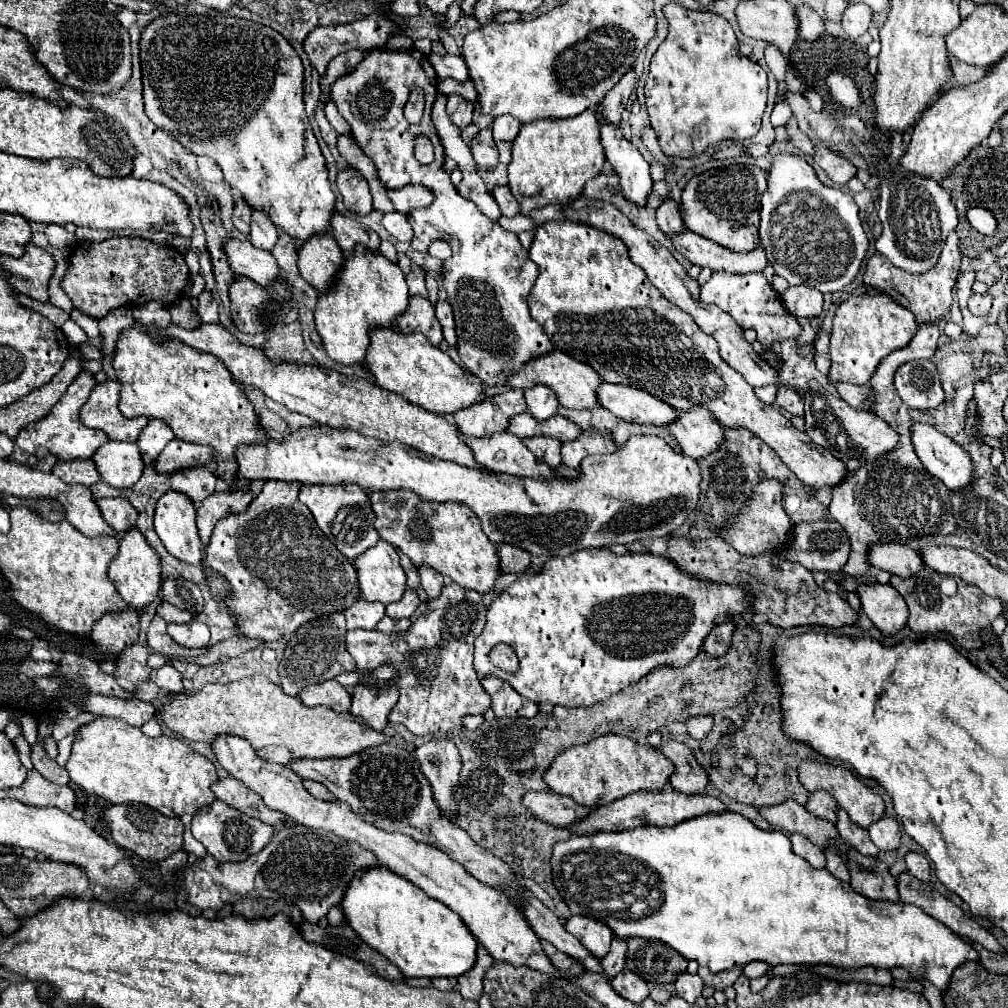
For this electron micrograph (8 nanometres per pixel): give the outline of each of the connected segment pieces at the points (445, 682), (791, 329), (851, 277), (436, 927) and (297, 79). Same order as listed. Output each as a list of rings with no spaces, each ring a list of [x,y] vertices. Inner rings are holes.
[[[447,583],[443,587],[443,593],[439,599],[429,601],[429,611],[425,615],[421,615],[407,633],[401,635],[387,635],[387,633],[379,633],[379,631],[367,631],[367,629],[355,629],[355,631],[347,631],[345,635],[345,647],[349,651],[349,655],[355,659],[357,663],[357,671],[367,671],[367,669],[375,669],[377,665],[383,663],[391,663],[397,667],[401,679],[397,679],[397,687],[399,687],[399,701],[393,707],[388,715],[389,723],[403,723],[411,733],[415,735],[437,735],[437,733],[455,733],[461,731],[461,717],[469,715],[469,713],[485,713],[485,709],[489,709],[491,699],[489,695],[483,691],[479,677],[475,673],[473,666],[474,661],[474,641],[475,637],[483,631],[485,627],[485,615],[487,615],[487,607],[483,605],[483,599],[477,591],[465,589],[457,583]],[[433,647],[439,647],[439,659],[435,665],[423,665],[419,661],[421,655]]]
[[[715,271],[711,279],[701,287],[701,301],[721,307],[737,321],[741,329],[755,329],[757,341],[765,347],[773,347],[775,343],[781,343],[789,337],[797,337],[801,333],[797,319],[783,307],[779,293],[767,283],[763,273],[737,275],[727,271]]]
[[[787,151],[773,157],[767,183],[769,187],[761,197],[763,209],[761,209],[759,233],[763,249],[767,253],[767,261],[775,269],[775,273],[785,277],[789,285],[809,285],[819,289],[821,293],[841,291],[843,287],[853,283],[869,249],[869,239],[857,215],[857,203],[853,201],[853,195],[823,185],[817,179],[815,169],[805,161],[803,155]]]
[[[377,865],[365,873],[357,873],[341,901],[341,907],[345,911],[347,923],[357,931],[357,935],[381,955],[385,955],[393,965],[397,965],[405,977],[459,977],[467,973],[477,961],[477,939],[463,919],[447,905],[431,899],[423,889],[407,879],[401,879],[387,867]]]
[[[167,13],[157,19],[153,19],[147,27],[141,29],[141,41],[139,41],[139,59],[141,59],[141,81],[143,81],[143,101],[145,101],[145,113],[147,117],[161,129],[169,131],[177,141],[193,151],[195,155],[211,157],[223,171],[225,181],[239,189],[245,201],[253,209],[263,209],[271,215],[273,223],[287,231],[297,241],[307,241],[313,233],[327,233],[331,213],[335,211],[335,195],[327,181],[327,167],[325,157],[317,145],[317,139],[313,135],[311,123],[305,115],[305,103],[303,103],[303,63],[299,53],[291,47],[291,43],[271,27],[245,21],[239,17],[229,17],[225,13],[219,15],[181,15],[181,13]]]

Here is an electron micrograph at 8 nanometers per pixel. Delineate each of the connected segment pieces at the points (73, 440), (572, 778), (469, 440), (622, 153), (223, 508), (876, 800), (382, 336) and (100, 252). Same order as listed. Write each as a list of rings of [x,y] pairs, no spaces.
[[[89,371],[79,373],[79,377],[69,385],[65,395],[59,399],[59,403],[51,409],[51,413],[47,417],[43,417],[41,421],[29,423],[25,429],[21,429],[21,433],[17,435],[17,445],[21,447],[21,451],[35,453],[35,447],[45,447],[49,453],[57,455],[57,459],[61,459],[61,461],[71,461],[71,459],[79,459],[79,457],[87,457],[87,459],[93,457],[93,453],[103,443],[109,441],[109,437],[103,431],[85,427],[79,419],[79,409],[87,401],[93,387],[95,387],[93,375]]]
[[[603,735],[603,737],[597,737],[595,741],[589,741],[585,745],[577,745],[577,747],[563,751],[559,757],[555,757],[553,765],[545,771],[543,779],[555,793],[569,795],[579,805],[603,807],[615,799],[621,799],[629,793],[635,793],[635,791],[659,791],[659,789],[663,789],[663,785],[673,775],[673,771],[675,771],[675,765],[659,749],[655,749],[651,745],[641,745],[625,735]]]
[[[457,431],[459,437],[473,449],[473,457],[479,465],[485,469],[493,469],[499,473],[511,473],[511,475],[521,475],[521,477],[553,477],[553,469],[549,465],[543,465],[543,461],[537,461],[537,457],[523,445],[523,441],[511,433],[493,433],[493,437],[465,437],[461,431]]]
[[[601,115],[601,143],[605,157],[619,177],[621,195],[637,207],[645,207],[653,191],[653,179],[649,175],[649,163],[643,159],[639,149],[623,139],[621,129],[609,125]]]
[[[225,489],[225,491],[215,491],[209,495],[205,501],[197,505],[197,527],[201,535],[201,543],[205,545],[211,537],[211,531],[219,519],[223,519],[229,513],[239,513],[245,511],[245,505],[253,501],[253,493],[237,493],[237,489]]]
[[[803,761],[801,767],[799,767],[799,781],[801,785],[807,789],[807,791],[817,791],[817,789],[825,789],[827,793],[831,793],[837,801],[837,805],[841,809],[847,811],[849,819],[855,823],[855,825],[861,825],[861,827],[869,827],[871,823],[879,821],[881,815],[885,813],[885,803],[879,795],[875,795],[869,787],[865,787],[849,769],[845,767],[835,767],[835,765],[829,765],[829,763],[813,763],[813,761]]]
[[[375,327],[369,331],[371,343],[365,355],[365,365],[375,377],[375,383],[387,391],[399,393],[413,405],[419,405],[435,415],[451,415],[485,399],[481,383],[463,371],[447,353],[433,347],[421,333],[401,333],[395,327]]]
[[[111,237],[101,243],[77,241],[71,249],[69,269],[61,287],[79,311],[101,319],[117,307],[143,305],[151,299],[171,305],[183,297],[187,283],[189,269],[183,253],[175,247],[157,245],[139,237]]]

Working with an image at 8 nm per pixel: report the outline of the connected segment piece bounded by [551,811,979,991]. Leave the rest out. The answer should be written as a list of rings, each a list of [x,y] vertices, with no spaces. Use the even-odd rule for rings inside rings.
[[[723,811],[723,813],[709,813],[701,817],[693,817],[689,821],[681,821],[673,827],[653,827],[653,825],[641,825],[627,831],[597,831],[595,835],[573,835],[567,841],[559,841],[553,845],[551,855],[551,867],[553,867],[553,883],[557,891],[561,893],[563,901],[569,905],[573,915],[585,915],[591,919],[597,919],[611,927],[615,937],[629,939],[629,937],[643,937],[653,941],[663,941],[671,945],[677,953],[681,953],[685,959],[695,959],[701,967],[709,967],[713,973],[721,973],[733,967],[743,967],[751,961],[767,961],[771,965],[815,965],[815,963],[827,963],[841,969],[855,969],[873,965],[877,969],[891,969],[895,965],[905,967],[913,979],[929,979],[935,987],[941,991],[949,985],[949,979],[957,965],[963,961],[977,961],[977,951],[959,935],[955,935],[951,929],[947,929],[943,923],[937,923],[933,917],[923,913],[919,907],[907,905],[907,903],[885,903],[885,901],[871,901],[851,889],[849,883],[843,883],[835,879],[827,869],[813,869],[805,859],[797,857],[791,851],[791,841],[783,831],[763,831],[755,827],[749,819],[745,819],[739,813]],[[645,901],[645,907],[633,907],[635,903]]]

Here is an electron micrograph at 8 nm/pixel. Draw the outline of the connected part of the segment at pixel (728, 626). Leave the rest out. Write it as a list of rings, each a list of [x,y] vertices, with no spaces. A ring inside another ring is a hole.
[[[725,621],[723,625],[715,625],[713,631],[707,635],[703,651],[707,657],[723,657],[731,645],[731,635],[733,635],[735,623]]]

